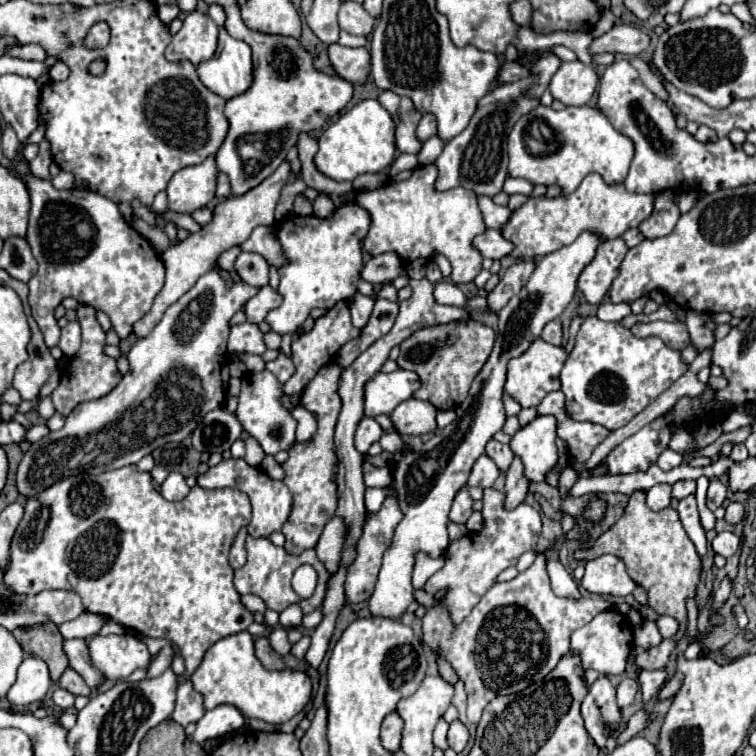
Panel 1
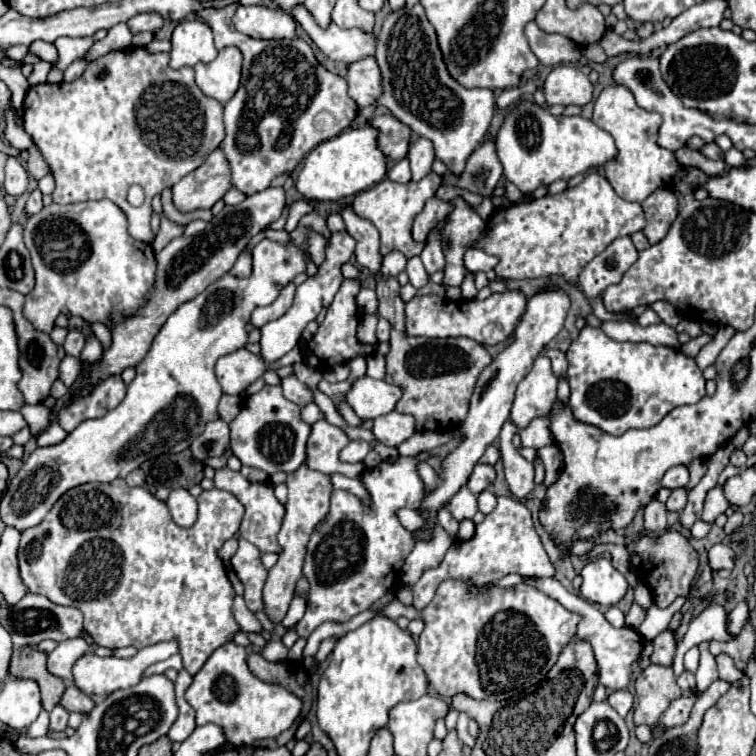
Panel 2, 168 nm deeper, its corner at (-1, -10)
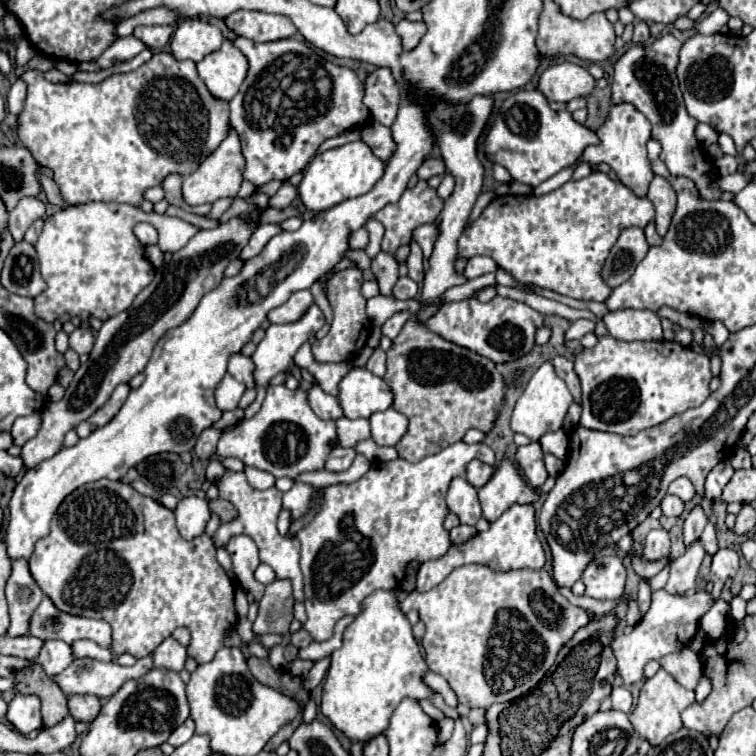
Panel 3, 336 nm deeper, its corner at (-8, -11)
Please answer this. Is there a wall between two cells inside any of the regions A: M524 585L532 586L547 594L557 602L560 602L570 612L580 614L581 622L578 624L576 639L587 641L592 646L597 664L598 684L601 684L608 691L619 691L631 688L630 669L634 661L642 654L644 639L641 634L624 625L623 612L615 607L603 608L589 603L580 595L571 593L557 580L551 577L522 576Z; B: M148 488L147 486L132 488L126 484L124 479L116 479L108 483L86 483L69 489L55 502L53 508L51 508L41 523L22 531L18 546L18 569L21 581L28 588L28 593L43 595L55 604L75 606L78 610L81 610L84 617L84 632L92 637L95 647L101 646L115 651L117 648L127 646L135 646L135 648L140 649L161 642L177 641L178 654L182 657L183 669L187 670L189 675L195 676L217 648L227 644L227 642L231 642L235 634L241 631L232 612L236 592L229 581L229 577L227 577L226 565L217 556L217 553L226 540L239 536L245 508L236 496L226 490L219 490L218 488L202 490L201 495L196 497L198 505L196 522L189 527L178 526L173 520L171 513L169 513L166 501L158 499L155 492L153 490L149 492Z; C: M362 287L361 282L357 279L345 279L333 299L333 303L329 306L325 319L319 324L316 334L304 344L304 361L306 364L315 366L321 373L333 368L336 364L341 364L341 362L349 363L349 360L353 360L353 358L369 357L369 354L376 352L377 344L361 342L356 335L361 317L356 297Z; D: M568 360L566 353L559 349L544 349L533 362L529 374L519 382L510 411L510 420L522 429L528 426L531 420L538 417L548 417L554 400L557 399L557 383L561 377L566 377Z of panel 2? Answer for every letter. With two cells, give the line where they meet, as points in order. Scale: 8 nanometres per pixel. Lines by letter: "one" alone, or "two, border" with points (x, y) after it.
A: two, border (604, 610), (603, 615), (614, 626), (623, 625)
B: one
C: one
D: two, border (544, 352), (551, 363), (552, 372), (558, 378)

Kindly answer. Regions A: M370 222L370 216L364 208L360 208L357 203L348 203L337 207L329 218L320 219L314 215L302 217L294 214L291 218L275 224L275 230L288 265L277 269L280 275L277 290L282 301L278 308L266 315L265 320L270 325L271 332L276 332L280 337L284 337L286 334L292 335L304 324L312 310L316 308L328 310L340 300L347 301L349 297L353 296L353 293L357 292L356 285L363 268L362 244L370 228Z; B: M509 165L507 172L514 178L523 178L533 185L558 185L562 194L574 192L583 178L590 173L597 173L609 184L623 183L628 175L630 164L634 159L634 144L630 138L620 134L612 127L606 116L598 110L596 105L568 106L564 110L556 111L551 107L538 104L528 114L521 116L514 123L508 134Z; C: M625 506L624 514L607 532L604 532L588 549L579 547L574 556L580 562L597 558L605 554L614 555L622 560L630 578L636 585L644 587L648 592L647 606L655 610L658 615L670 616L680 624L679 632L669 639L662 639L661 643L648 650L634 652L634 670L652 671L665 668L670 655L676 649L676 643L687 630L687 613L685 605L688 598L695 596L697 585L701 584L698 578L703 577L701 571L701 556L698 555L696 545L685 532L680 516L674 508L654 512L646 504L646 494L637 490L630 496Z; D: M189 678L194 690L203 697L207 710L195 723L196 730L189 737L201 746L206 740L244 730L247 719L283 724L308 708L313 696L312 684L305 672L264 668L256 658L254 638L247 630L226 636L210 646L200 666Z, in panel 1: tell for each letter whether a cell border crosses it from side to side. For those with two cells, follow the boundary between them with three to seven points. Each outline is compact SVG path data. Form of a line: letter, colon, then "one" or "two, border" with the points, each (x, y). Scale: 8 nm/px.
A: one
B: one
C: one
D: two, border (207, 710), (221, 703), (229, 703), (246, 719)

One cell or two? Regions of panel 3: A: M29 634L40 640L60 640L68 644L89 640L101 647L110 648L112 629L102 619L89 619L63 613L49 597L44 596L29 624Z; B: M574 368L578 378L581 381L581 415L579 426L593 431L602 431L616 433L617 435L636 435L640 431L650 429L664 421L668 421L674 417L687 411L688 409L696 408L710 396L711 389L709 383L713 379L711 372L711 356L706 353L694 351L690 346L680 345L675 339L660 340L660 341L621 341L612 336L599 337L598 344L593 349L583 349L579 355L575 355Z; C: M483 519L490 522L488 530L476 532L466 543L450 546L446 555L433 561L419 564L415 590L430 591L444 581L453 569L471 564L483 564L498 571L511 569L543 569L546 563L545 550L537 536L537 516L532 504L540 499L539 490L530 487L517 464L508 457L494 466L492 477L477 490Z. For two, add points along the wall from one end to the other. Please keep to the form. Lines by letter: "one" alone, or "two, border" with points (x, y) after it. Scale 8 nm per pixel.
A: one
B: one
C: two, border (531, 504), (512, 504), (491, 524)

